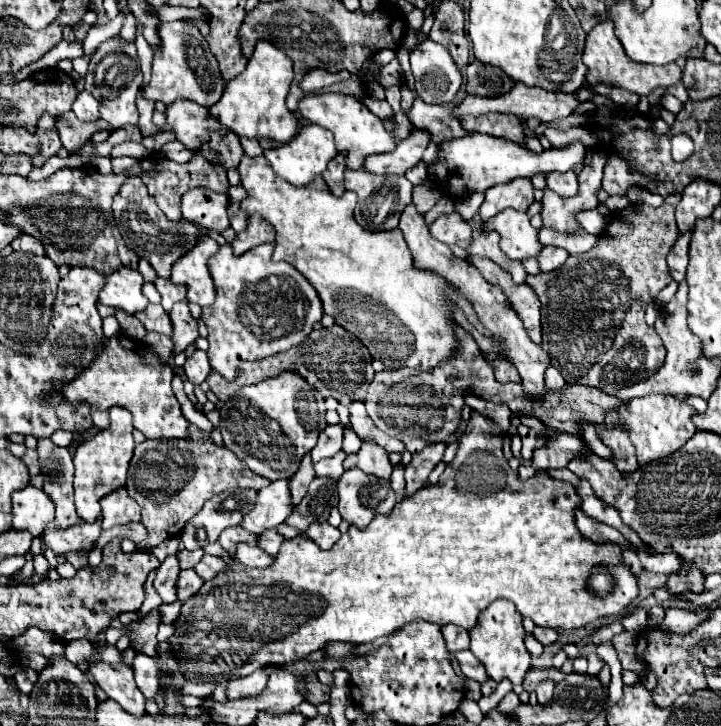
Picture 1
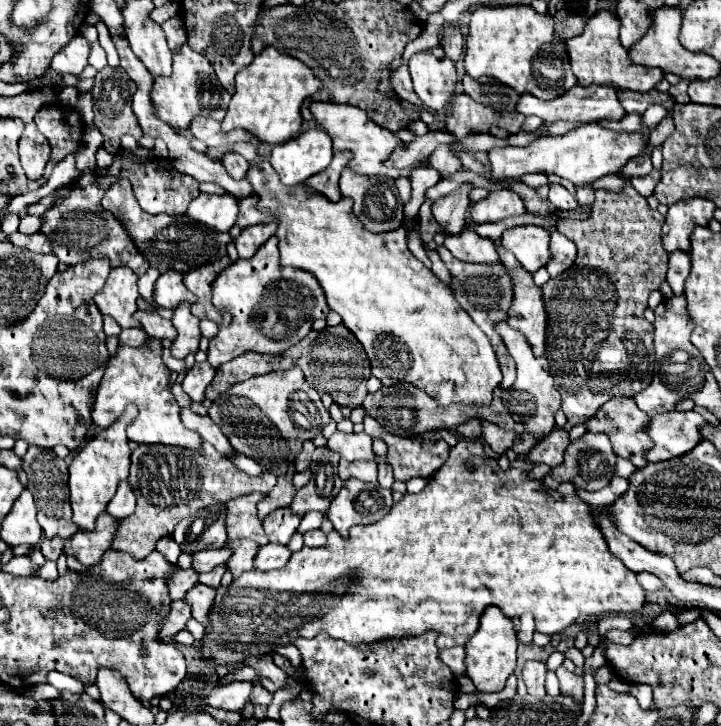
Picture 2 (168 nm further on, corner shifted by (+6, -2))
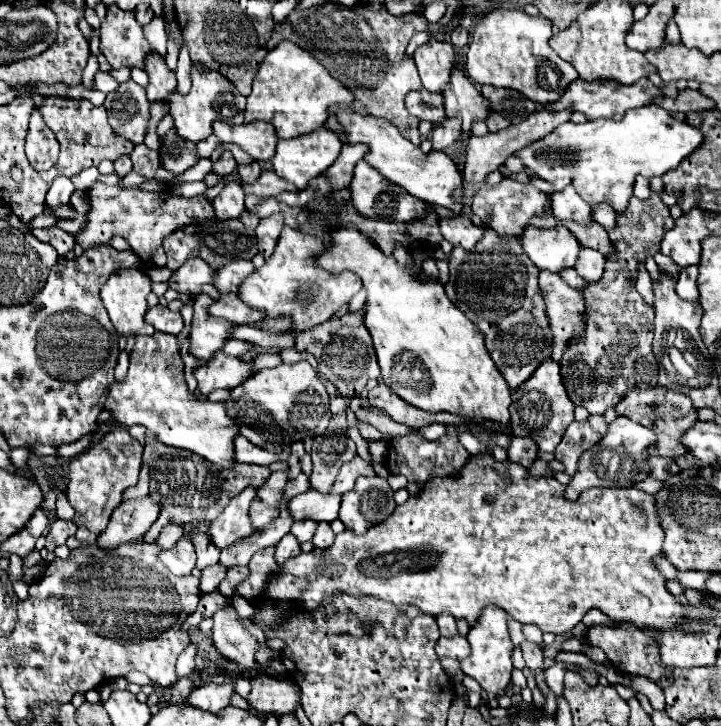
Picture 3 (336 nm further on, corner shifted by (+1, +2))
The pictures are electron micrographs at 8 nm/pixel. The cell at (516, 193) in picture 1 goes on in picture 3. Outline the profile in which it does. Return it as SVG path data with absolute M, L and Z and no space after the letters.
M503 178L497 186L489 186L485 181L479 184L477 194L473 196L471 208L473 208L473 214L477 214L485 222L485 226L493 228L497 234L521 236L533 216L541 216L543 214L541 210L551 208L551 196L537 192L531 184L522 184L511 178Z

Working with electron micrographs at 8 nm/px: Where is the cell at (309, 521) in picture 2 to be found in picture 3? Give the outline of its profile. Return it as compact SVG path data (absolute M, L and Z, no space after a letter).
M305 520L305 522L295 522L295 524L291 526L291 534L297 538L299 544L303 544L303 542L309 542L309 540L313 538L315 528L317 528L317 522L309 522L309 520Z

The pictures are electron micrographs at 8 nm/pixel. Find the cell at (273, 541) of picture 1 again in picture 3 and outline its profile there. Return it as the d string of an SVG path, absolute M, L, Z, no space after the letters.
M315 490L303 492L289 502L289 510L299 520L315 520L315 522L333 522L337 520L337 512L341 506L341 496L337 494L321 494Z

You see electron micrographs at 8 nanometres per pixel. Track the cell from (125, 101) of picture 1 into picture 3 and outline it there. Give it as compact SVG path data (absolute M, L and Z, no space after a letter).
M133 80L121 84L119 90L107 94L105 100L109 124L113 126L113 130L117 130L117 134L131 140L133 144L141 144L145 138L149 106L151 104L145 98L145 88L141 88Z

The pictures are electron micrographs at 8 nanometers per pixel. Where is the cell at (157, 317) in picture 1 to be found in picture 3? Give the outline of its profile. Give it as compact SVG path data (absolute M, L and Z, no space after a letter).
M155 306L147 312L145 320L155 326L155 330L177 336L183 330L183 318L179 312L171 312L167 306Z

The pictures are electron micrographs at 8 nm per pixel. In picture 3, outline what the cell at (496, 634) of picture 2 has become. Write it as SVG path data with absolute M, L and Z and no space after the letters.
M485 606L477 624L469 630L467 640L471 644L471 654L465 660L461 660L461 670L467 676L475 678L481 684L481 688L489 694L489 698L499 696L509 686L511 670L513 670L511 666L513 642L507 632L507 614L497 606Z

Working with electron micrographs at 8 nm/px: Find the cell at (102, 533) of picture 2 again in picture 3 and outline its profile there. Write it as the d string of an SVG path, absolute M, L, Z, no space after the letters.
M151 496L123 500L113 512L107 530L97 538L97 544L105 546L107 550L113 550L113 546L119 546L143 536L145 530L149 530L151 524L157 520L159 512L161 512L161 506Z

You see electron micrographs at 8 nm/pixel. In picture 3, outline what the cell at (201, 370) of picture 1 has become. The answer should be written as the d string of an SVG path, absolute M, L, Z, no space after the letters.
M219 352L215 358L211 358L205 366L197 368L193 374L199 382L199 388L197 388L199 394L207 396L217 388L227 388L227 390L237 388L239 384L255 376L257 368L253 362L245 362L241 358Z

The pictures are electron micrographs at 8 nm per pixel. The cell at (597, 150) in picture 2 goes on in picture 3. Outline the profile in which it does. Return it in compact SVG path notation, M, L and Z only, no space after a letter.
M657 104L641 106L635 110L627 110L623 120L589 120L585 124L575 124L575 122L565 122L559 128L555 128L551 134L547 134L541 142L533 142L533 146L527 146L517 154L525 168L529 168L533 174L537 174L541 180L547 180L551 184L557 184L557 192L561 192L567 184L573 184L577 194L585 198L591 206L595 204L609 204L615 214L623 214L631 196L633 196L633 184L637 176L653 178L653 176L663 176L669 170L675 170L681 160L685 160L689 154L693 154L703 142L703 134L689 126L687 122L677 122L669 112L665 112Z

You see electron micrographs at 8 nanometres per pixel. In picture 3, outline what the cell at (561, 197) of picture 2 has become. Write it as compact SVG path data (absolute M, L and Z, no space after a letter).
M567 186L561 194L551 194L551 198L555 220L573 220L585 226L593 222L593 208L573 190L573 186Z

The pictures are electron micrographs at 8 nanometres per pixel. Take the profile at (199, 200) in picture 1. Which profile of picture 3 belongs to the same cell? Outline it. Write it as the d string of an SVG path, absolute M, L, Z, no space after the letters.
M231 180L225 184L225 188L221 190L221 194L215 198L213 208L219 220L231 220L231 218L239 218L241 212L245 210L245 192L243 186L237 180Z

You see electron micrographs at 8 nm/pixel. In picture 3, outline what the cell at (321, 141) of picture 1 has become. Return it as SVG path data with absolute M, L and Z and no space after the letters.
M317 128L309 134L301 134L293 140L279 140L277 152L271 158L271 164L273 164L273 170L277 172L277 176L293 182L297 188L305 188L309 180L321 176L337 160L339 152L341 152L339 136L329 128Z

